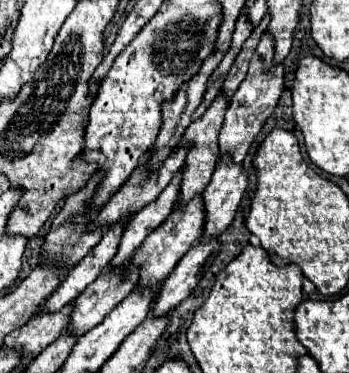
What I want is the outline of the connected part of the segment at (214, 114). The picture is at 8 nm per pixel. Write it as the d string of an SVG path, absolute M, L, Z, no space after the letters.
M219 92L217 98L213 100L213 104L207 108L207 112L195 120L187 132L183 134L183 140L191 140L193 142L193 148L191 152L187 154L187 160L185 160L185 170L183 170L183 184L181 184L181 194L179 194L179 202L187 202L191 200L191 196L203 192L203 188L209 184L211 180L211 174L215 170L215 164L217 164L217 158L219 158L219 130L223 126L223 118L225 118L225 112L229 108L229 98Z

